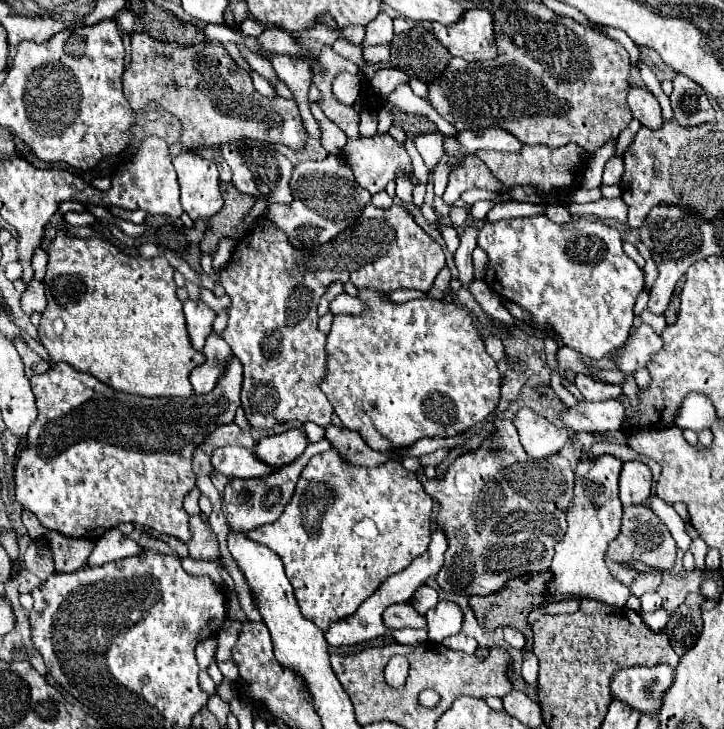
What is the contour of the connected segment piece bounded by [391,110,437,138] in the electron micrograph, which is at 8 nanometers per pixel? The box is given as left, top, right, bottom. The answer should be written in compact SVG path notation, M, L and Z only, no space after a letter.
M391 110L391 116L393 116L393 126L401 126L407 138L411 138L411 134L425 134L437 130L437 126L421 114L405 114L401 110Z

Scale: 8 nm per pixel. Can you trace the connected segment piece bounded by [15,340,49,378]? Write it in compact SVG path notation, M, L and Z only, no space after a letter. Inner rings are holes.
M17 340L15 342L15 346L17 346L17 350L19 350L19 354L21 354L21 358L23 358L23 364L25 364L25 374L27 374L27 378L31 378L33 374L37 374L37 372L43 372L43 370L49 370L49 362L47 360L43 360L41 356L37 356L23 340Z

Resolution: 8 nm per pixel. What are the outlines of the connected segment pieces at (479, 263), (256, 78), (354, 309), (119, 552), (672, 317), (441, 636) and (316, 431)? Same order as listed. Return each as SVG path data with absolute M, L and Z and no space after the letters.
M479 248L473 250L473 264L475 264L475 278L483 280L485 278L485 268L487 268L487 254L481 252Z
M249 72L249 76L251 76L251 80L253 80L253 86L255 86L255 90L259 92L259 94L263 94L263 96L267 96L267 98L275 98L277 94L275 94L275 90L269 86L269 82L261 76L261 74L257 74L257 72Z
M339 294L331 302L331 312L333 314L361 314L367 310L367 304L363 300L357 300L349 294Z
M113 528L113 530L107 530L95 542L95 548L93 548L93 554L89 554L87 566L103 566L107 562L117 562L121 558L135 556L141 550L143 548L137 542L127 538L119 528Z
M681 278L681 280L679 280L679 284L677 284L677 288L675 288L675 294L673 294L673 300L671 300L671 304L669 304L667 312L665 312L665 318L667 318L667 322L669 322L669 324L677 322L677 310L679 310L679 294L681 294L681 288L683 288L683 284L685 284L685 278Z
M441 600L435 608L427 610L425 620L427 620L429 640L443 642L447 636L453 636L453 634L461 632L463 612L461 612L461 608L457 604Z
M305 422L303 424L303 430L305 430L305 436L307 436L307 440L309 442L319 442L325 434L325 430L323 428L319 428L319 426L315 426L315 424L311 424L311 422Z

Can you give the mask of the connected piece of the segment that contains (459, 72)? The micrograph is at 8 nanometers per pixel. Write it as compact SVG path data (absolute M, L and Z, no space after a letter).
M523 2L517 10L499 10L495 36L499 46L495 60L469 64L453 58L449 70L429 86L431 106L455 128L499 126L527 144L575 142L595 152L631 122L625 98L631 62L615 40L535 2Z

